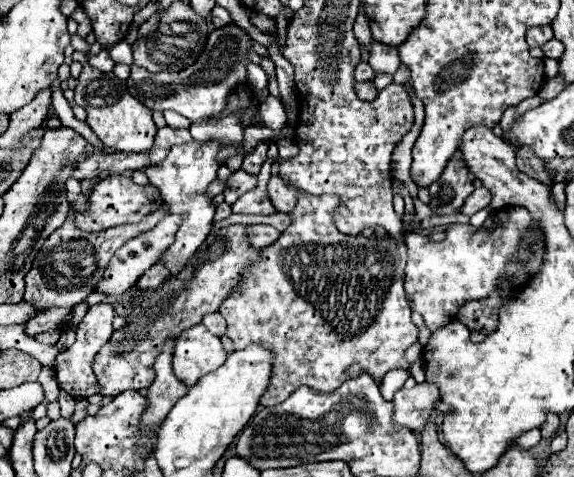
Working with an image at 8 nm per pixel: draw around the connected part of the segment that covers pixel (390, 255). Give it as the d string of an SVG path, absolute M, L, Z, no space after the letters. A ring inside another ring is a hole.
M299 188L293 190L297 192L297 204L289 212L291 224L275 244L261 250L259 264L243 272L239 292L233 292L219 308L227 320L227 336L233 340L235 350L251 342L261 342L275 352L271 382L261 396L263 406L283 402L299 386L333 392L361 372L369 372L381 382L385 372L407 368L403 352L419 338L419 328L411 322L409 302L403 290L407 262L405 242L393 244L389 238L345 236L333 222L333 211L341 205L339 196L311 196Z

